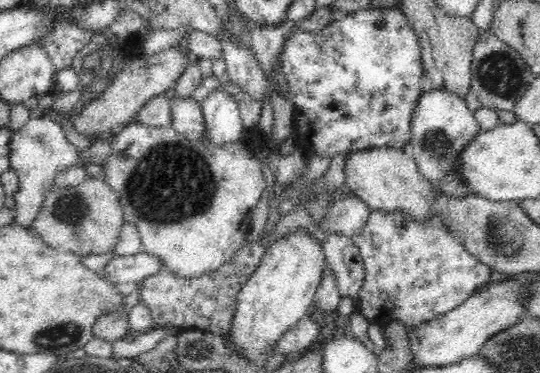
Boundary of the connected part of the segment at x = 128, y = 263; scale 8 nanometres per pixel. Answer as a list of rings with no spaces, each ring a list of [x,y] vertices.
[[[145,252],[136,255],[115,256],[106,263],[102,277],[112,284],[139,284],[145,277],[164,272],[166,266],[156,258]]]

